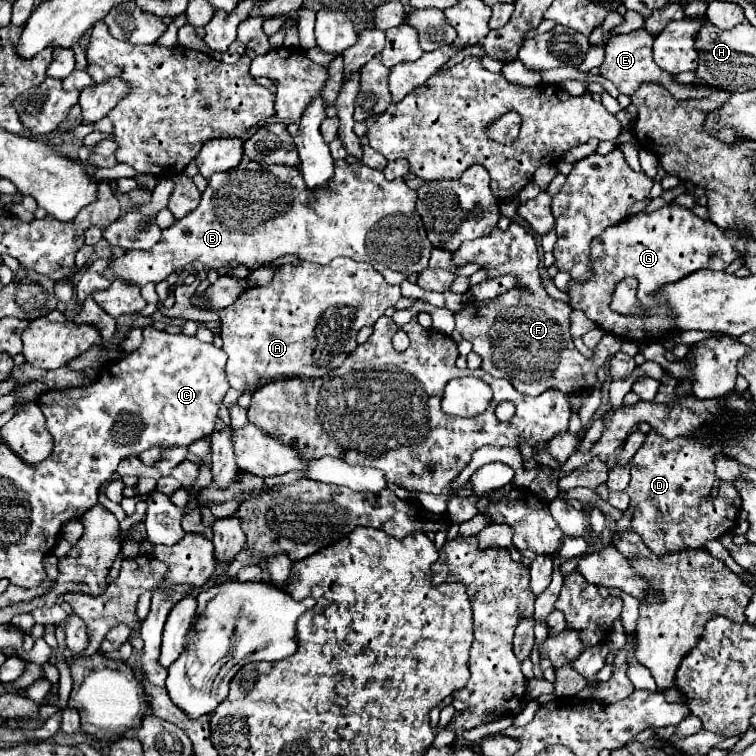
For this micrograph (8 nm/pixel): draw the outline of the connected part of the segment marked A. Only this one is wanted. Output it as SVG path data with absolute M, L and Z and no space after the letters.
M337 257L329 265L315 265L299 261L277 269L273 281L263 287L251 287L221 313L223 351L229 355L225 373L227 381L237 391L255 391L257 383L271 379L299 379L311 381L325 377L337 369L357 347L357 333L375 321L401 299L399 285L389 285L383 275L369 263Z

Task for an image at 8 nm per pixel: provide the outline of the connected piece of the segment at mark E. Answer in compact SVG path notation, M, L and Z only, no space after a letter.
M637 29L637 31L631 31L627 35L617 35L617 37L609 39L607 45L605 45L605 61L599 67L601 75L607 77L609 81L613 81L617 85L617 89L621 93L625 93L625 95L633 95L641 83L663 85L677 99L691 99L691 97L697 99L697 97L705 97L707 95L707 91L701 85L681 85L681 83L677 83L673 79L671 73L659 69L655 65L653 57L651 57L651 43L653 43L653 35L647 33L645 29Z

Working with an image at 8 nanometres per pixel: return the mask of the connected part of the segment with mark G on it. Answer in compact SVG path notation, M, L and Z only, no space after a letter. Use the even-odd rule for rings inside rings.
M667 203L665 207L653 213L637 213L625 219L613 229L605 229L591 243L591 259L595 277L587 283L569 283L571 307L581 309L597 327L625 337L635 343L653 343L661 341L671 331L671 321L667 305L657 297L653 299L655 289L665 283L679 281L697 269L725 269L731 261L741 257L746 251L745 237L739 229L721 231L713 221L697 217L691 209ZM623 277L635 277L639 281L639 301L643 315L619 315L609 309L611 293L615 283Z

